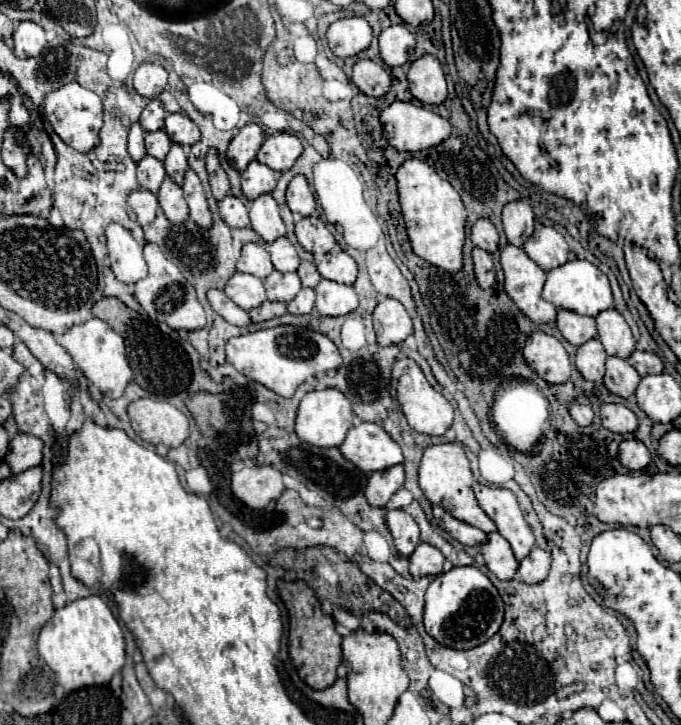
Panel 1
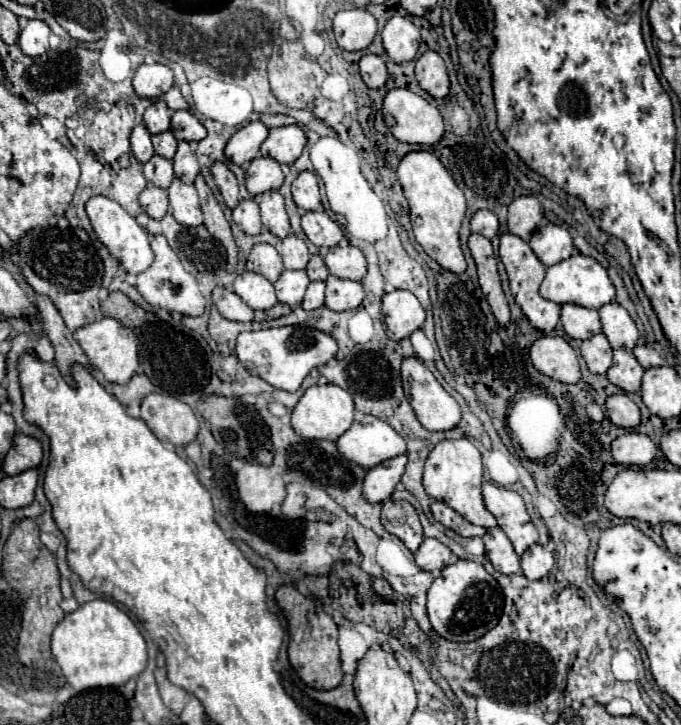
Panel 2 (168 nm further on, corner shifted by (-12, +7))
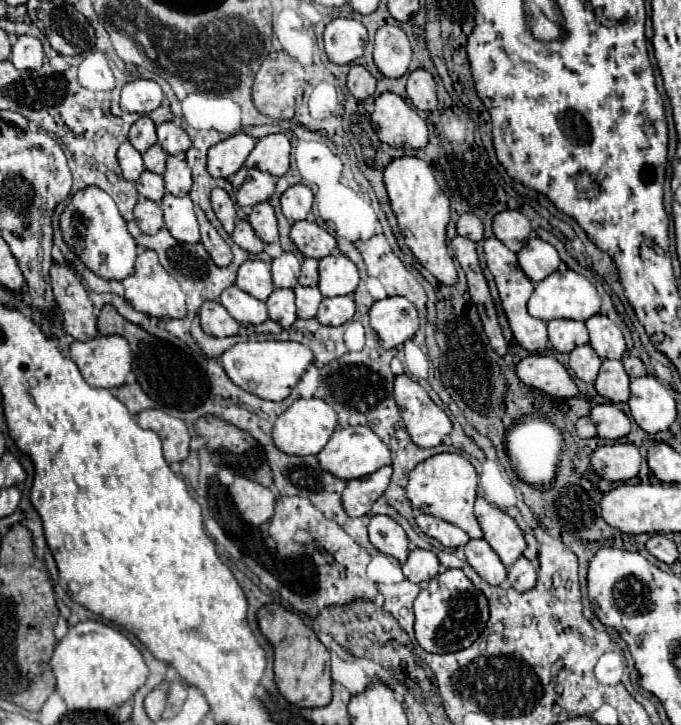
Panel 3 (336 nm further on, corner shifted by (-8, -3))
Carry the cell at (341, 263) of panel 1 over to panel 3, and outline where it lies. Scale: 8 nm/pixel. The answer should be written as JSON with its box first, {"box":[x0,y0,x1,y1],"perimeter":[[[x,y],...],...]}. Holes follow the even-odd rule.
{"box":[318,254,360,298],"perimeter":[[[344,254],[322,258],[318,266],[318,274],[320,274],[318,288],[324,298],[352,294],[360,282],[358,268]]]}

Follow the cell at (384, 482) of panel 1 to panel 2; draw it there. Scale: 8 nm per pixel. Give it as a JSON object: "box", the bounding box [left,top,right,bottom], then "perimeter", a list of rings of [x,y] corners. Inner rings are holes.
{"box":[364,454,408,502],"perimeter":[[[402,454],[402,456],[390,458],[388,462],[382,462],[380,466],[368,470],[364,478],[364,496],[370,502],[388,500],[392,492],[396,490],[398,482],[402,480],[406,464],[408,464],[408,456]]]}

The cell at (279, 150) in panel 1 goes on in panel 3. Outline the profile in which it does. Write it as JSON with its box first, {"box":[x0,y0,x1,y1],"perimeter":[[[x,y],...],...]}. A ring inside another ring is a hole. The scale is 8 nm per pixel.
{"box":[244,134,290,176],"perimeter":[[[268,134],[258,138],[254,150],[248,154],[244,166],[270,172],[272,176],[284,176],[290,166],[290,142],[284,134]]]}

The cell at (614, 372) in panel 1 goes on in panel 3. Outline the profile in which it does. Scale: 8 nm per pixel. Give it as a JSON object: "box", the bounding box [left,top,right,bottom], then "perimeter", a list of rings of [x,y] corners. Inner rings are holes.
{"box":[594,360,630,402],"perimeter":[[[602,360],[598,378],[594,382],[596,392],[610,402],[626,402],[630,398],[630,378],[624,372],[624,366],[620,360]]]}

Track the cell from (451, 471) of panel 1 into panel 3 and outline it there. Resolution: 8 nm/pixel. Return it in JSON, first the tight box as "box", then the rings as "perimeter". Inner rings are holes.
{"box":[406,454,482,538],"perimeter":[[[436,454],[424,462],[420,462],[408,476],[406,498],[410,500],[414,512],[430,514],[440,520],[446,520],[458,528],[462,528],[470,538],[482,538],[482,528],[474,516],[474,500],[476,500],[476,470],[468,462],[468,458],[460,454]]]}

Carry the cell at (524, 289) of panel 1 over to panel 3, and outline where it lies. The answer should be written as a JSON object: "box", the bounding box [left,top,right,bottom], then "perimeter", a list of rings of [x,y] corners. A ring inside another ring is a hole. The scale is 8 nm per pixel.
{"box":[484,238,548,354],"perimeter":[[[486,238],[484,242],[484,258],[486,258],[486,266],[488,270],[492,272],[494,276],[494,282],[496,282],[496,288],[498,288],[498,294],[500,294],[500,302],[502,302],[502,308],[504,308],[504,314],[508,318],[508,324],[510,324],[510,330],[514,334],[514,340],[528,352],[532,354],[540,354],[544,352],[546,344],[548,344],[548,330],[546,330],[546,322],[544,320],[538,320],[538,318],[532,318],[526,310],[526,302],[534,290],[532,282],[524,276],[522,268],[518,266],[518,260],[516,260],[516,254],[510,252],[498,238]]]}

